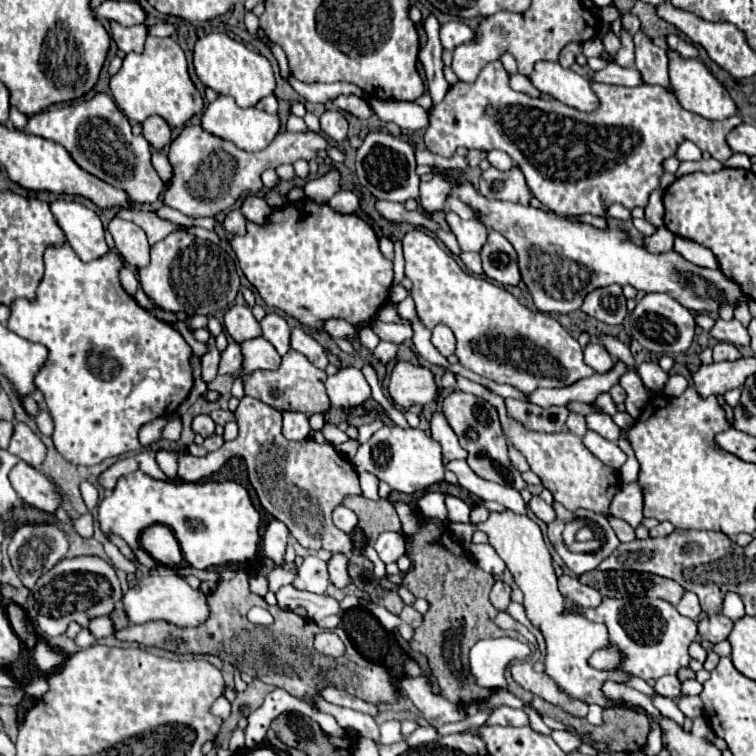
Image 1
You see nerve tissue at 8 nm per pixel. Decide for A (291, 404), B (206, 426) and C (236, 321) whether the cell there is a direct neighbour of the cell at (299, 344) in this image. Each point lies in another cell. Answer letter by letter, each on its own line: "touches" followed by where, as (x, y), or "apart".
A: touches (307, 359)
B: apart
C: apart

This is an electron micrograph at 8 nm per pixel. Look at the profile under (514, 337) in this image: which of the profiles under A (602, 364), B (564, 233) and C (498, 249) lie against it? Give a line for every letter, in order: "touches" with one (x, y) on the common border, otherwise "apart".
A: touches (585, 362)
B: touches (546, 312)
C: touches (495, 281)

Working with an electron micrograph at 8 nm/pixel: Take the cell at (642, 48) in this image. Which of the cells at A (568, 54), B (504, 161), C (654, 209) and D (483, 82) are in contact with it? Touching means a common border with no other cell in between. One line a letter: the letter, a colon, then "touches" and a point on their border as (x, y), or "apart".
A: apart
B: apart
C: apart
D: touches (657, 84)

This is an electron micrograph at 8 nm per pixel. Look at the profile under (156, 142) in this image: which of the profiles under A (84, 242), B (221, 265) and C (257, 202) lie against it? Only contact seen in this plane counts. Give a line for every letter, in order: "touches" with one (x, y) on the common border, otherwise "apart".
A: apart
B: apart
C: apart

